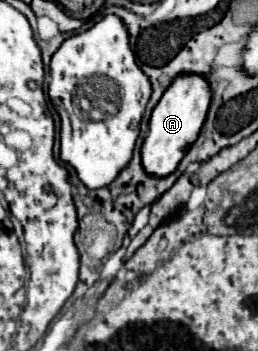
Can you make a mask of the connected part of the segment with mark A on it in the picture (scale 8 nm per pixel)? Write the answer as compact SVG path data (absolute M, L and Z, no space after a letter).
M177 76L177 80L167 88L163 98L155 106L149 120L149 134L145 136L141 146L141 166L145 174L165 178L175 172L185 152L199 136L201 124L205 122L209 110L209 100L211 92L205 76Z

